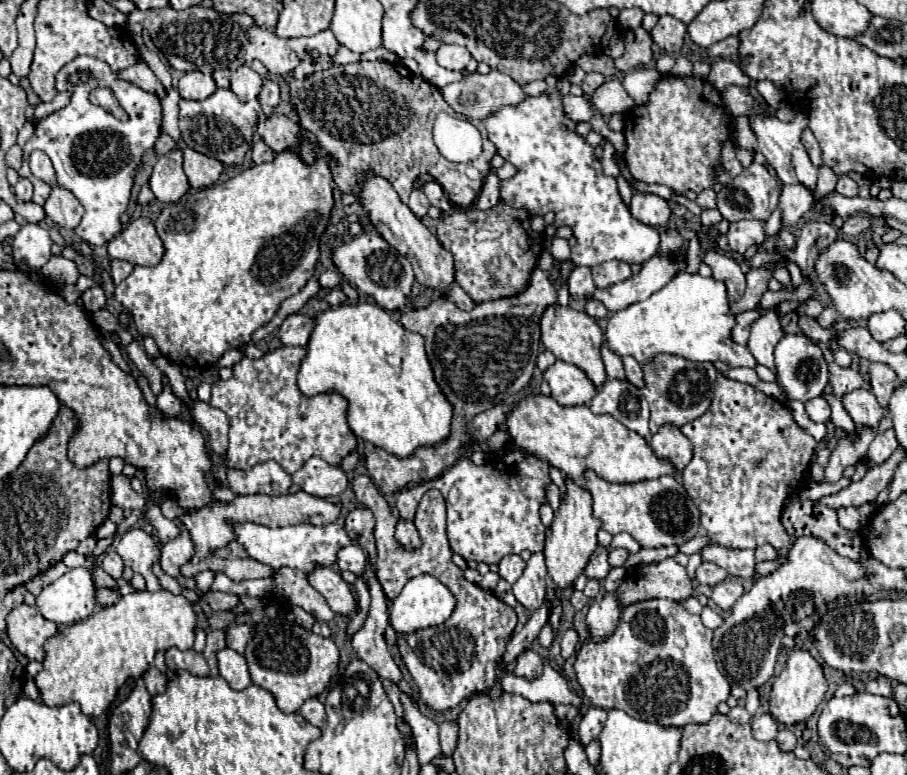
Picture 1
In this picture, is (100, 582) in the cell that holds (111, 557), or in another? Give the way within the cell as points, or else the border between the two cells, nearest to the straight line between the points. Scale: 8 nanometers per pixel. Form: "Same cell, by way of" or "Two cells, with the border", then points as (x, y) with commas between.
Two cells, with the border (98, 565), (103, 570), (105, 570), (105, 572), (107, 572), (109, 576), (112, 576), (116, 581), (120, 582)

